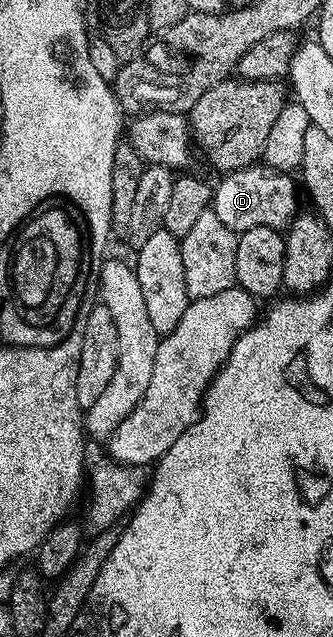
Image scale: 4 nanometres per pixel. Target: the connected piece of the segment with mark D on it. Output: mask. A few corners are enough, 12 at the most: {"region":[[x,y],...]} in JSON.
{"region":[[264,164],[228,171],[211,208],[238,234],[282,231],[298,183]]}

